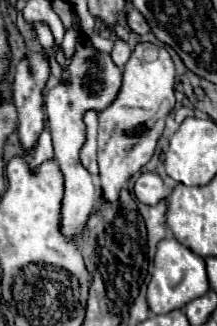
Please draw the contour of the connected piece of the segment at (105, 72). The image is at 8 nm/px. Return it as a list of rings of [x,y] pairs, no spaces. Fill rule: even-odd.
[[[81,37],[77,43],[77,53],[73,57],[73,63],[63,69],[63,81],[61,85],[53,87],[45,95],[45,109],[49,117],[49,131],[53,137],[53,149],[55,149],[55,161],[59,163],[59,169],[63,171],[65,179],[65,195],[61,203],[61,223],[59,229],[67,239],[81,239],[81,233],[85,229],[85,223],[99,199],[99,191],[95,187],[95,181],[87,173],[87,169],[79,161],[79,149],[85,141],[85,123],[83,113],[87,109],[103,111],[117,95],[121,87],[121,69],[111,61],[111,55],[99,53],[93,49],[87,37]],[[65,79],[71,79],[71,85],[65,85]]]

